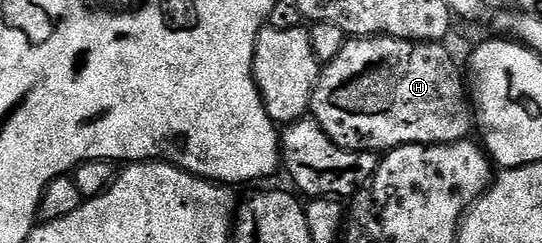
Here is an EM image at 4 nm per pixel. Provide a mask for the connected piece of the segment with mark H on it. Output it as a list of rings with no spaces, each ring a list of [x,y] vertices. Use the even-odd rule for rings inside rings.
[[[359,36],[347,39],[346,45],[340,50],[340,54],[331,64],[325,65],[318,73],[318,85],[314,88],[314,97],[310,99],[310,112],[313,119],[317,120],[320,127],[328,134],[333,144],[338,144],[352,152],[372,152],[385,154],[392,148],[399,148],[405,144],[454,144],[458,140],[467,139],[471,135],[476,124],[476,117],[472,111],[472,100],[468,95],[464,76],[458,73],[450,52],[438,42],[419,42],[416,40],[401,40],[391,36]]]

